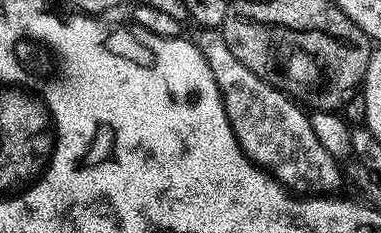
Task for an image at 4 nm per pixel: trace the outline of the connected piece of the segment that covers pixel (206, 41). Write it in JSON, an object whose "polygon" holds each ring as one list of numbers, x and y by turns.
{"polygon":[[202,29,200,35,202,38,197,38,196,44,199,49,201,49,204,59,208,63,208,67,212,67,212,77,216,79,216,83,220,87,220,95,222,96,222,102,224,103,224,109,228,115,228,121,232,127,232,131,236,135,236,139,240,143,240,147,245,151,245,153,250,156,251,161,255,161,262,169,265,169,266,172,272,174,278,182,287,189,293,191,298,195,330,195,335,192,334,189,338,184,342,185,343,170,340,168,339,162,334,156,331,155,328,151,324,151,324,147,320,144,320,139,316,139,316,131,312,131,312,123,310,122,309,116,303,111,303,108,296,104,287,94,283,93,281,89,278,89,275,85,270,85,264,79,260,79,252,71,248,71,248,67,244,67,244,63,240,63,240,59,236,59,236,55,232,55,232,51,228,51,226,46,226,41,222,37,221,32,218,29]]}

